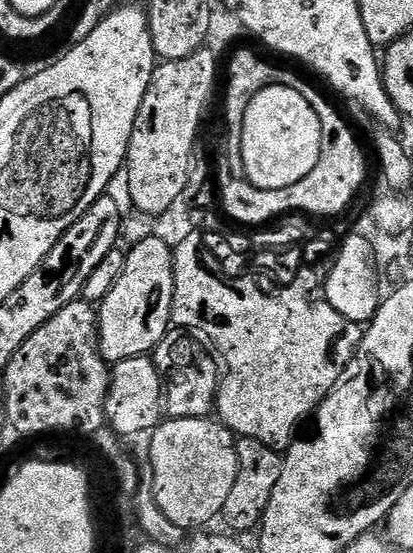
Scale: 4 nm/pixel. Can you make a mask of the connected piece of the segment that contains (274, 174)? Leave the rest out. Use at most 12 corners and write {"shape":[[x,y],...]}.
{"shape":[[285,82],[246,103],[245,179],[310,180],[320,112]]}

